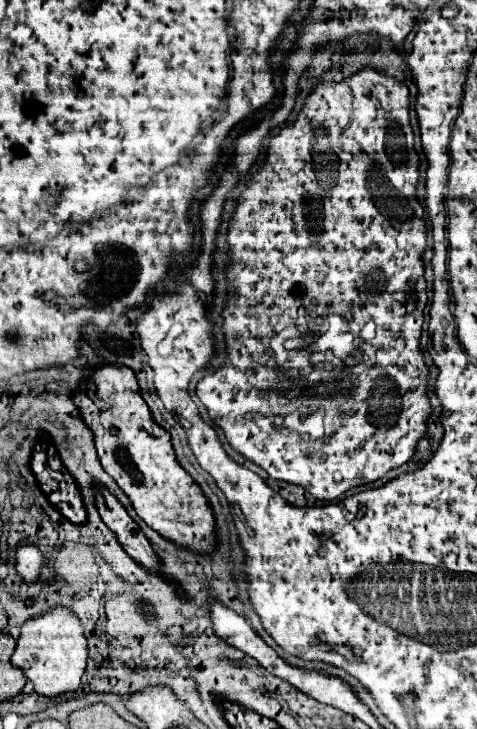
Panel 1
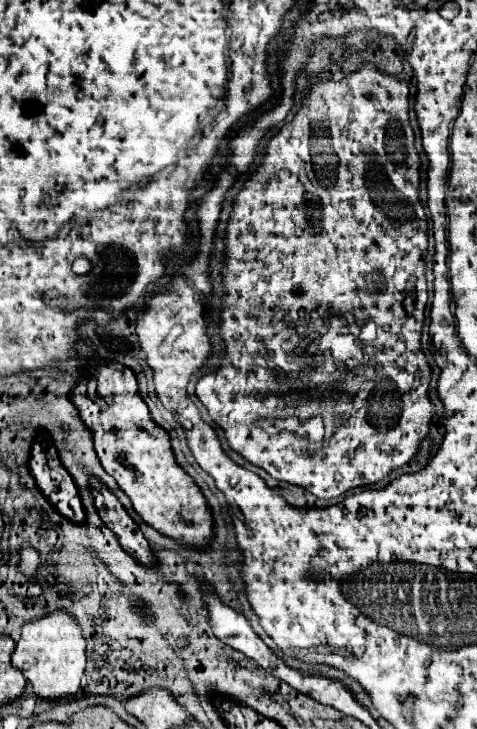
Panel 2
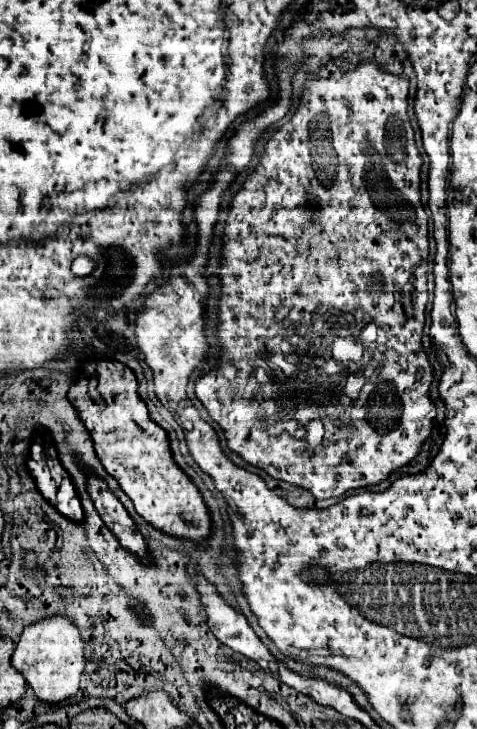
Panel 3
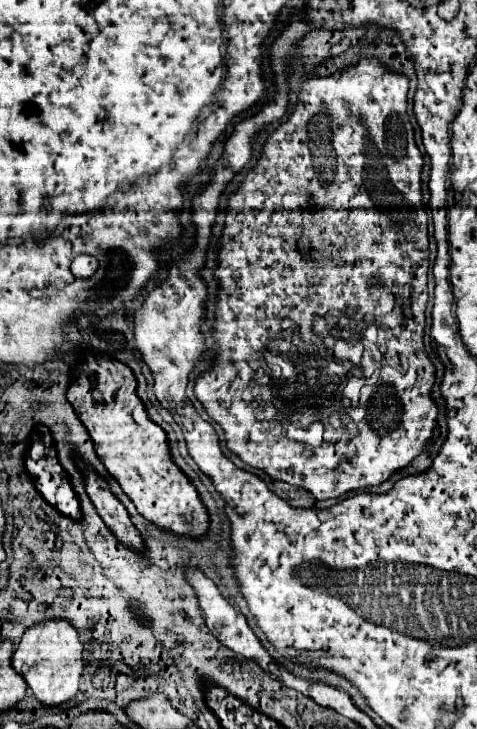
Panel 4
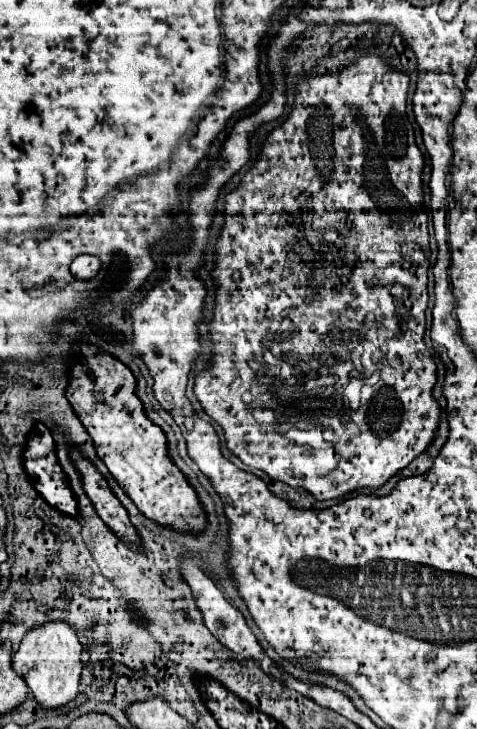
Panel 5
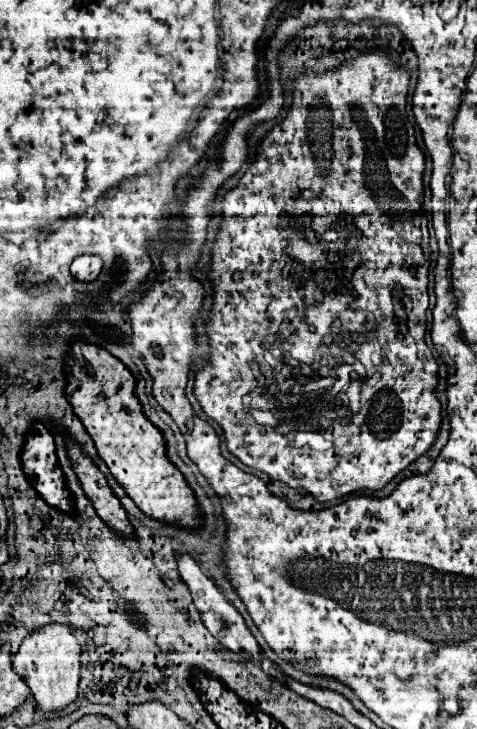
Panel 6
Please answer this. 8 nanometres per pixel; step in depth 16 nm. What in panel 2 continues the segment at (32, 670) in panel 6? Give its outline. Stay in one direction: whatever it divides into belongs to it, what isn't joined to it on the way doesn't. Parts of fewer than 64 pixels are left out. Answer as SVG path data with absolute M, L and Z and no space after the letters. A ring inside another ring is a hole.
M54 612L26 624L12 654L12 666L24 674L38 698L56 702L74 696L86 668L86 640L82 638L78 622L66 612Z

